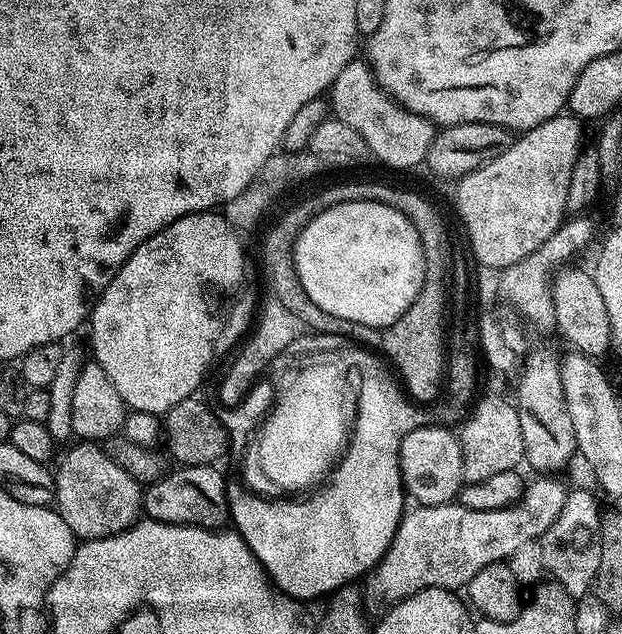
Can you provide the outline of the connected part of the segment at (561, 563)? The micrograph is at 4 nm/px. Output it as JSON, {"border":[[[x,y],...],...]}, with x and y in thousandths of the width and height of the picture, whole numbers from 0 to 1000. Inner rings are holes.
{"border":[[[918,771],[910,782],[907,803],[867,853],[868,880],[892,920],[907,924],[924,946],[953,926],[958,902],[965,893],[968,858],[968,809],[953,779],[939,771]]]}

